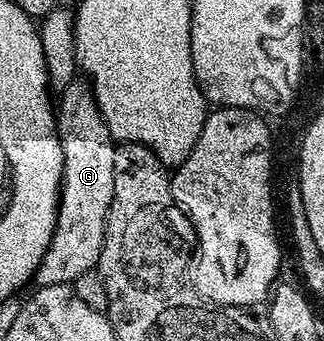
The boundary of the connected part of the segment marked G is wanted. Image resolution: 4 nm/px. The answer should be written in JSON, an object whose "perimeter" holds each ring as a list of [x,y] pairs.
{"perimeter":[[[76,79],[59,93],[55,101],[57,138],[63,147],[63,175],[61,176],[61,200],[57,203],[57,222],[51,235],[51,243],[43,255],[35,274],[38,286],[72,285],[79,275],[97,268],[97,260],[103,251],[105,224],[109,218],[111,199],[115,191],[115,151],[117,145],[103,119],[88,80]]]}

